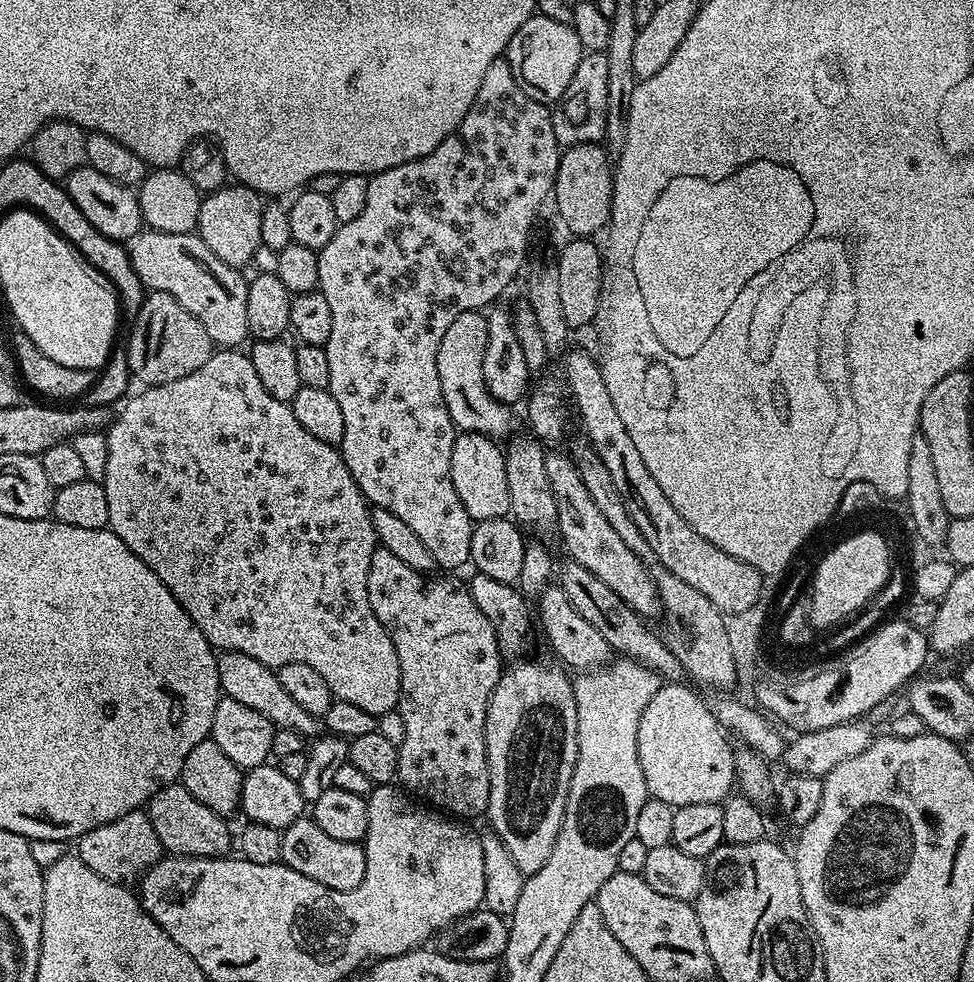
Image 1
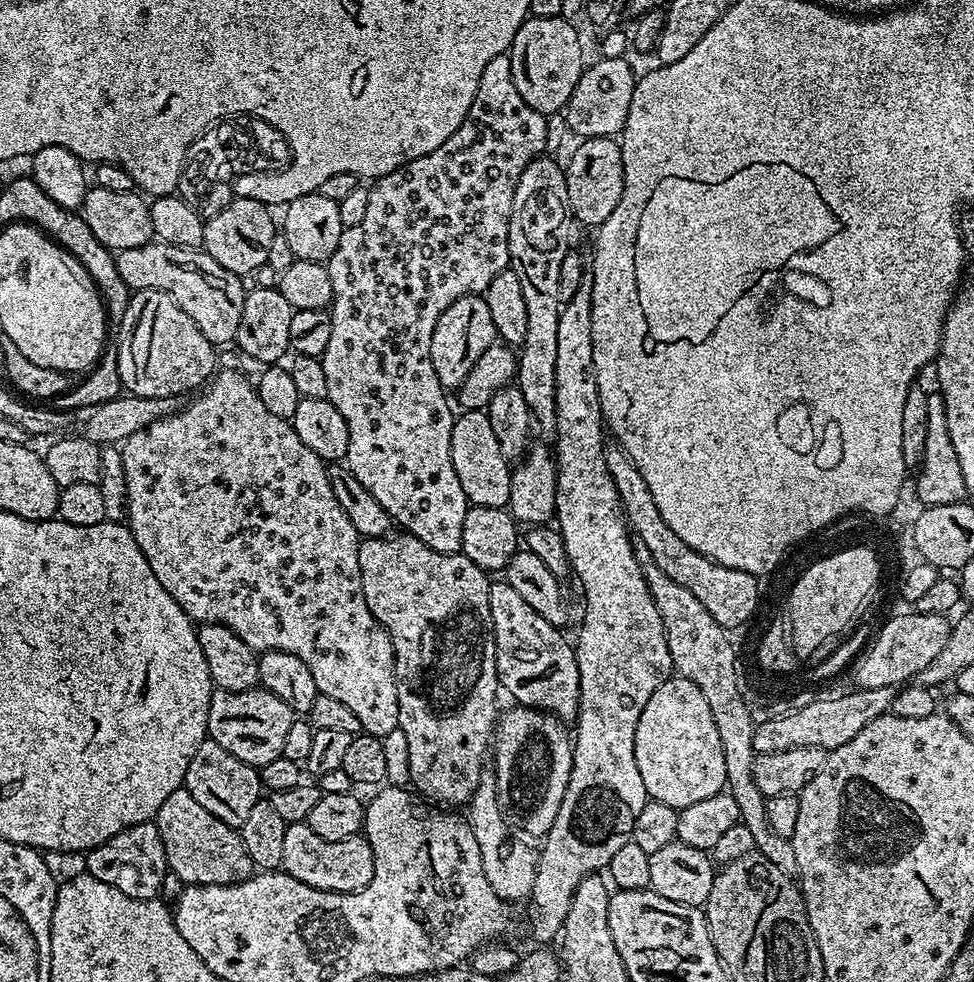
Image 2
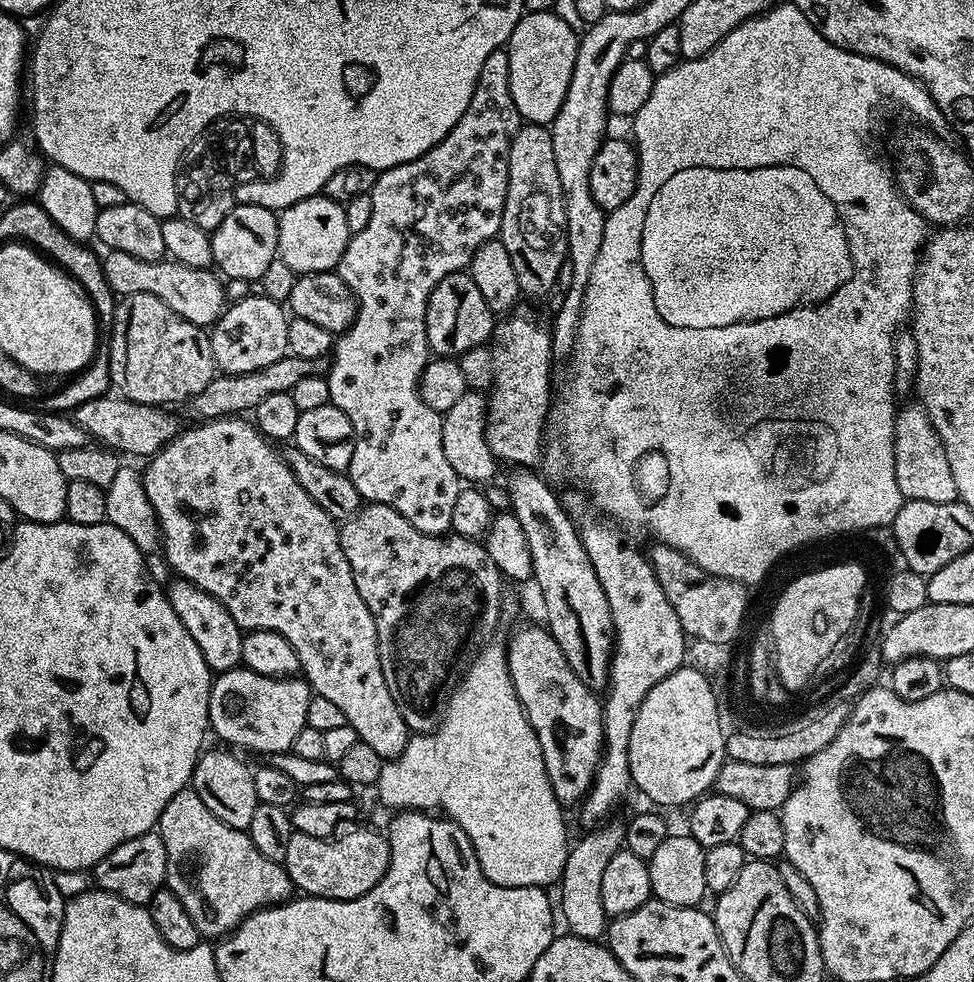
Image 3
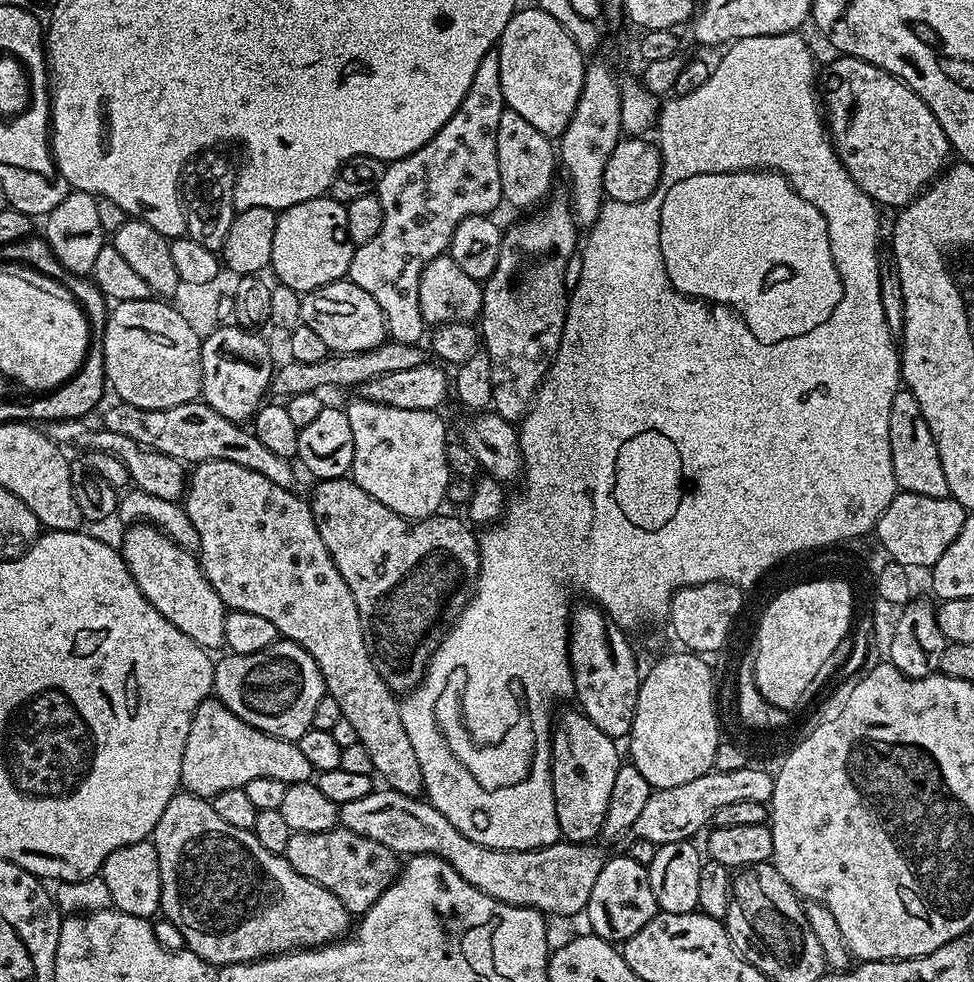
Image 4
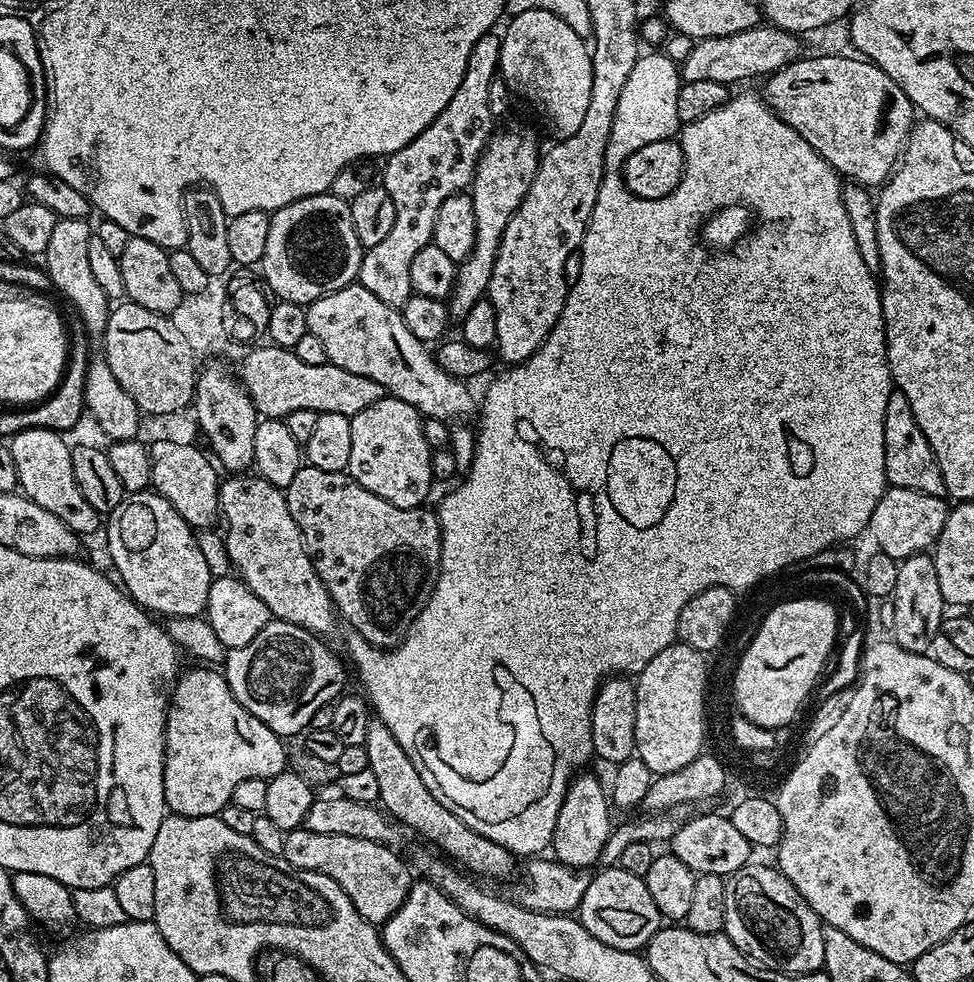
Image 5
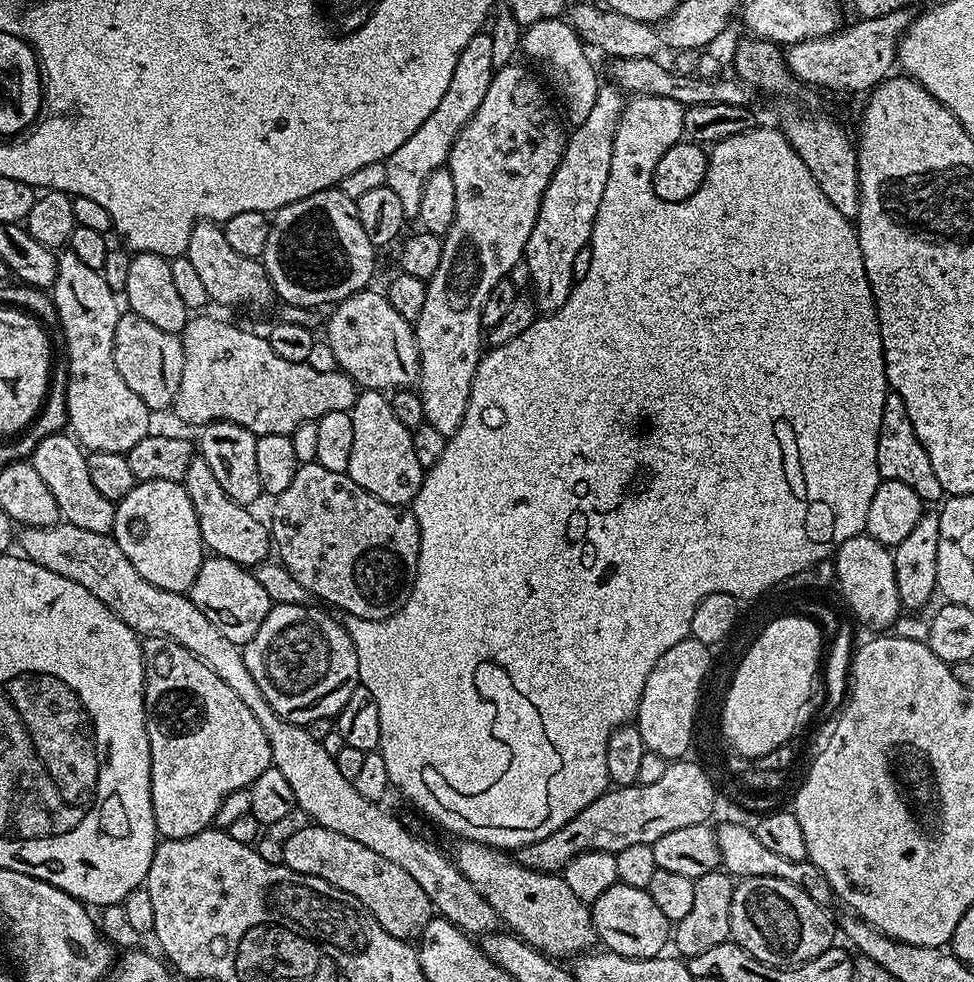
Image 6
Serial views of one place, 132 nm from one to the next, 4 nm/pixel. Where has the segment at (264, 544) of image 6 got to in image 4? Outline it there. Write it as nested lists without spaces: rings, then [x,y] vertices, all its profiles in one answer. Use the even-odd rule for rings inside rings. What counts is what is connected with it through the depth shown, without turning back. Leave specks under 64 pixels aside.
[[[49,420],[42,430],[55,444],[69,446],[68,444],[81,444],[84,450],[114,454],[114,458],[122,458],[126,465],[129,481],[135,487],[141,488],[146,494],[154,494],[154,498],[166,498],[179,501],[186,491],[186,468],[183,463],[166,454],[158,454],[158,450],[150,450],[134,438],[125,438],[123,434],[114,434],[114,430],[97,426],[91,432],[84,420]]]

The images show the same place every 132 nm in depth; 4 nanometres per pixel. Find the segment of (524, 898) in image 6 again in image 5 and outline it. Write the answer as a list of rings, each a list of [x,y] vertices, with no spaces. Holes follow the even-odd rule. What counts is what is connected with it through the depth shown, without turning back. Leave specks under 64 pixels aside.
[[[373,722],[363,746],[368,755],[368,768],[374,770],[378,781],[379,807],[399,825],[425,836],[430,843],[446,852],[444,854],[451,861],[467,869],[473,877],[485,876],[488,880],[504,880],[512,871],[517,871],[518,860],[513,853],[498,846],[498,842],[494,842],[489,836],[470,830],[470,826],[466,826],[462,818],[446,810],[446,806],[442,806],[442,802],[438,802],[438,798],[434,798],[434,794],[426,790],[426,782],[422,782],[418,770],[414,770],[414,762],[410,762],[406,750],[398,746],[398,738],[390,734],[387,726]]]

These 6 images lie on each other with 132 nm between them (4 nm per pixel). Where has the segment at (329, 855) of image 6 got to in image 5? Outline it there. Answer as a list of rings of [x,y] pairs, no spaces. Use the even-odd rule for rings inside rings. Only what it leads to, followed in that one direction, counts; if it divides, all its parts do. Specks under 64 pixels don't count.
[[[302,826],[287,833],[284,838],[284,860],[299,872],[317,872],[334,878],[338,886],[354,902],[358,914],[366,922],[382,926],[406,902],[414,877],[408,873],[404,860],[387,844],[366,838],[350,838],[346,834],[314,834]]]

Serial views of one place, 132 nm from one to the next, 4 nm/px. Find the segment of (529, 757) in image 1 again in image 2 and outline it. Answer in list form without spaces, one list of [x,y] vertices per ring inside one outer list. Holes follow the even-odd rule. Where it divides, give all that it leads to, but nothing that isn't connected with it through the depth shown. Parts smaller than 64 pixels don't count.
[[[512,706],[505,716],[503,713],[499,717],[494,729],[496,797],[507,819],[514,824],[516,820],[525,837],[543,838],[554,826],[570,782],[573,743],[569,725],[550,712]]]

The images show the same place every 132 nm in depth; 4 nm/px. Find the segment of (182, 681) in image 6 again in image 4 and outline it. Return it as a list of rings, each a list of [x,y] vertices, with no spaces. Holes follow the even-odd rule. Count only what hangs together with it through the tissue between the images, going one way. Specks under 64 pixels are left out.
[[[215,698],[204,700],[190,722],[186,750],[182,754],[180,783],[183,791],[213,798],[231,788],[243,789],[254,778],[278,778],[283,784],[306,784],[313,779],[310,762],[291,740],[279,740],[242,722],[224,703]]]

